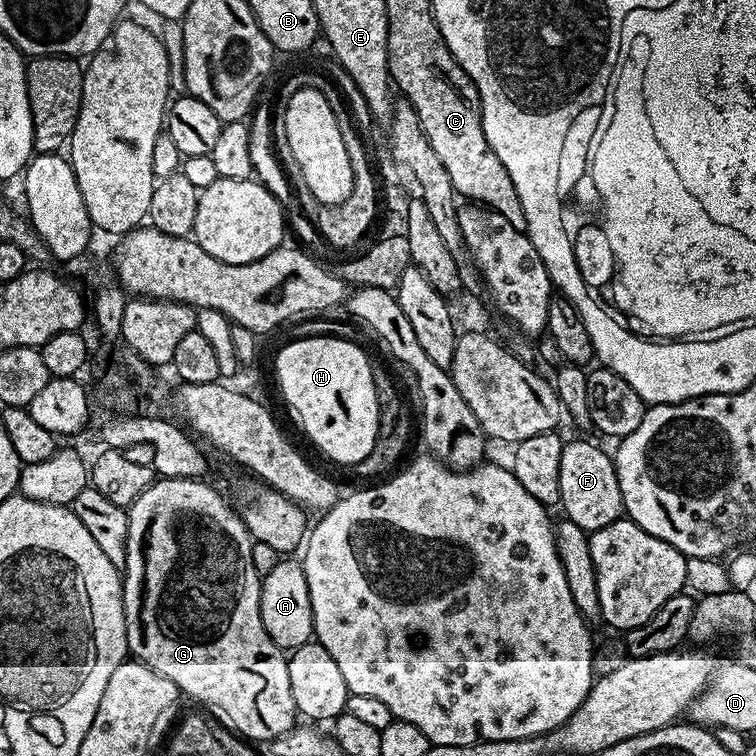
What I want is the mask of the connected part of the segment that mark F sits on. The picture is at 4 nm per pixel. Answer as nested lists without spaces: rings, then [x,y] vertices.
[[[568,440],[562,450],[562,466],[558,470],[560,483],[559,507],[570,522],[582,526],[586,533],[602,530],[610,522],[621,519],[624,512],[622,490],[618,486],[618,474],[613,457],[608,456],[596,444],[588,440]]]

